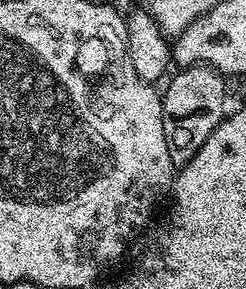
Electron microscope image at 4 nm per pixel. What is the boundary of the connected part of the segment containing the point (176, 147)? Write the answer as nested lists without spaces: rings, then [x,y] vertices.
[[[186,67],[171,78],[169,87],[161,92],[162,120],[168,153],[175,168],[181,169],[190,163],[196,153],[208,141],[208,137],[227,118],[227,80],[211,67]]]

